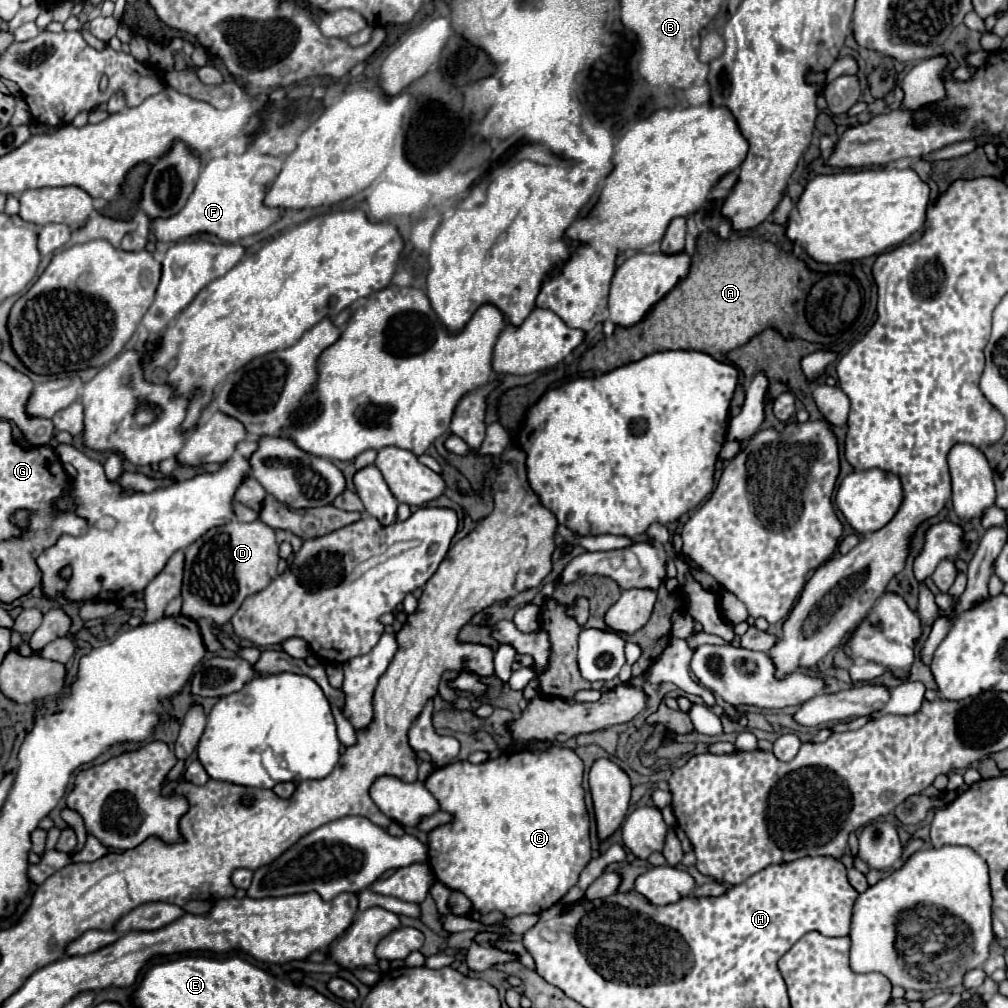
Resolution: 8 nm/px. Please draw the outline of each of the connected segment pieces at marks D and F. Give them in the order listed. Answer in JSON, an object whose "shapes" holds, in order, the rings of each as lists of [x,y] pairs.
{"shapes":[[[[232,519],[226,525],[210,529],[186,549],[182,615],[194,621],[206,617],[216,625],[224,625],[248,595],[258,593],[272,581],[278,561],[276,533],[262,521],[240,523]]],[[[226,155],[212,159],[200,173],[200,179],[190,193],[186,205],[172,217],[152,219],[152,233],[158,241],[174,243],[198,233],[216,235],[220,241],[236,243],[242,237],[268,229],[280,215],[278,209],[264,207],[262,199],[282,167],[282,157],[270,155]]]]}

